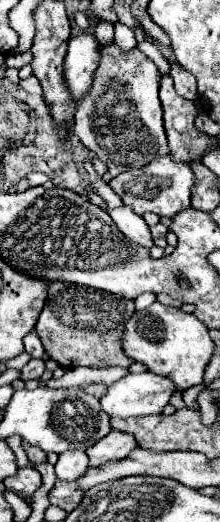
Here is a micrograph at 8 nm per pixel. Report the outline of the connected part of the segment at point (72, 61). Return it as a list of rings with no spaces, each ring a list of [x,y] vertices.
[[[79,34],[69,40],[65,56],[65,84],[75,102],[79,102],[93,84],[93,74],[99,66],[99,42],[93,34]]]

